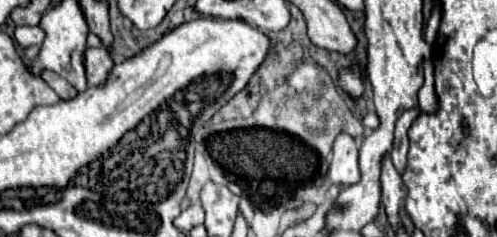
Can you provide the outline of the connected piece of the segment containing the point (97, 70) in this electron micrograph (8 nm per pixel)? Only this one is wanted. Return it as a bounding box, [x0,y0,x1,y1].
[83,47,113,87]

